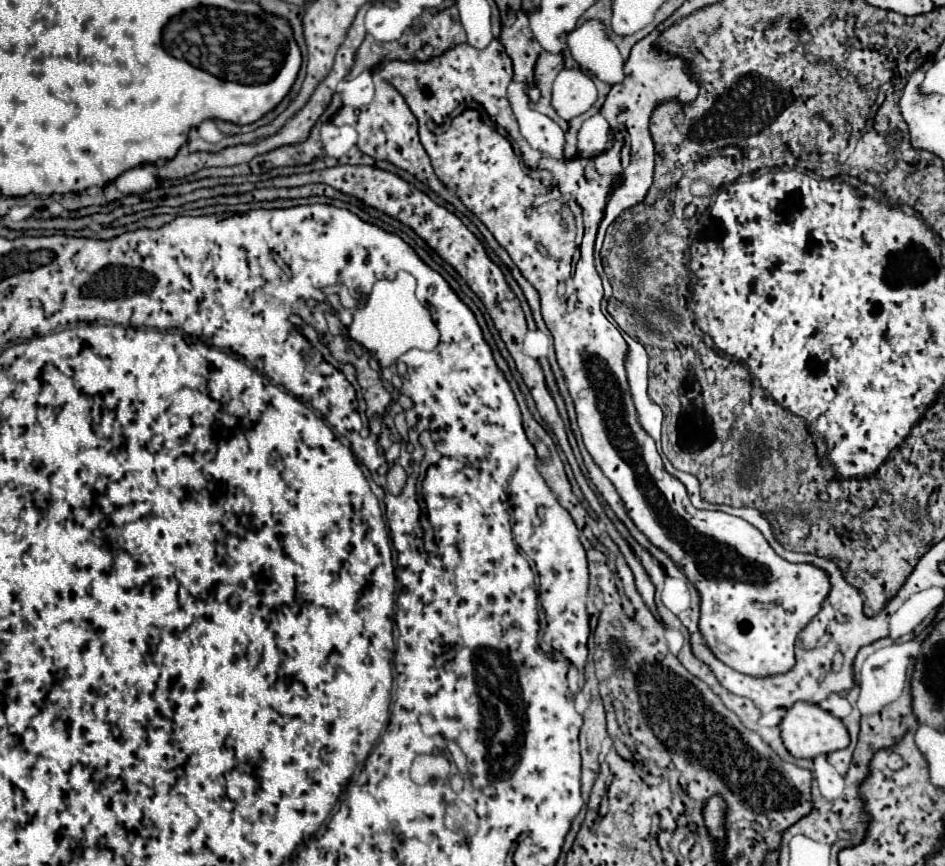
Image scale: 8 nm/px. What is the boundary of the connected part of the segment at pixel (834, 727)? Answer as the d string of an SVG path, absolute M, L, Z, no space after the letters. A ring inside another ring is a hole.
M794 703L792 707L786 709L786 715L780 721L780 737L784 739L784 747L792 757L802 757L802 759L814 759L816 755L826 755L838 749L848 747L848 731L844 723L836 717L832 717L828 711L812 705L812 703Z

